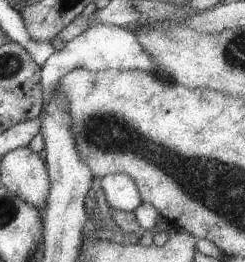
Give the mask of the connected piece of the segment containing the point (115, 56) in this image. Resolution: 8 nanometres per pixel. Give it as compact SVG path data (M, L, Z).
M93 23L81 32L81 34L65 43L65 46L61 50L51 52L42 64L40 71L42 102L45 102L45 98L49 98L49 94L54 91L55 86L57 86L57 80L61 76L65 76L67 72L71 72L71 70L76 70L77 68L89 71L108 69L143 70L144 72L160 75L155 62L151 60L151 56L147 52L143 52L143 48L139 46L139 42L137 42L133 32L116 25Z

